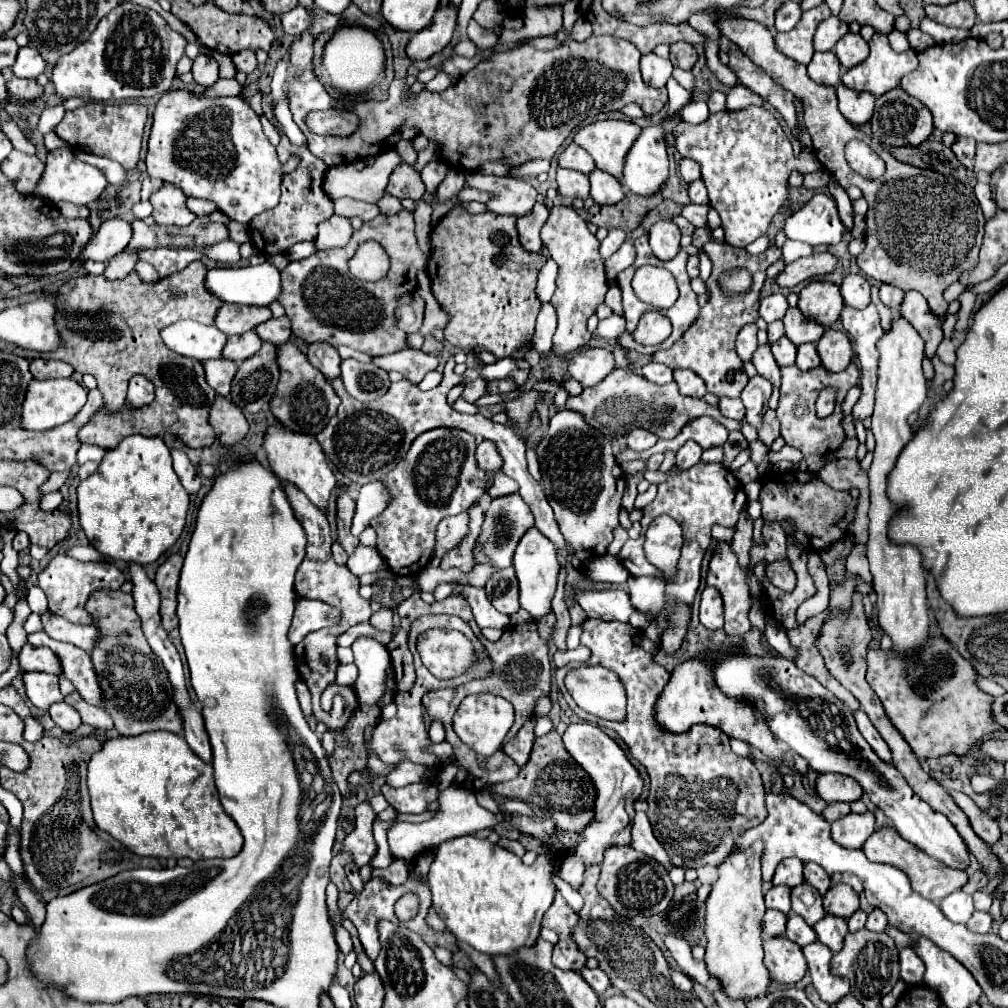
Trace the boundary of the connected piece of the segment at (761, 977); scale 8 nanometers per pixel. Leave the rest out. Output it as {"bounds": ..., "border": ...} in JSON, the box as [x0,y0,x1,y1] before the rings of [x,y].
{"bounds":[706,841,770,999],"border":[[[760,841],[748,849],[732,849],[732,853],[718,867],[720,877],[706,901],[706,965],[710,975],[716,977],[734,999],[766,995],[770,985],[770,977],[762,961],[764,949],[760,923],[766,913],[760,873],[762,849],[764,845],[760,845]]]}

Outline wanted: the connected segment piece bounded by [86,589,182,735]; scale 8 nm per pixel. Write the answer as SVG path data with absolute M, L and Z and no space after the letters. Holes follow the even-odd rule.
M102 589L92 593L86 607L96 617L94 625L102 631L100 645L94 647L90 657L94 661L100 687L104 691L106 709L108 713L116 715L116 731L120 735L140 735L156 729L182 733L182 717L174 699L170 699L172 685L168 681L168 673L160 657L156 657L150 649L140 629L140 617L136 615L132 595ZM128 671L132 673L132 691L130 681L124 679L124 673Z

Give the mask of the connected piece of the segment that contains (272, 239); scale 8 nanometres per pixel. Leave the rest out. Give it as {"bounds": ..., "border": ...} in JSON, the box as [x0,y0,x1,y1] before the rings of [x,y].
{"bounds":[250,137,334,255],"border":[[[282,137],[276,151],[278,151],[280,163],[286,163],[292,155],[300,157],[300,163],[292,173],[284,175],[280,203],[274,209],[264,211],[258,217],[254,217],[252,223],[250,223],[252,241],[254,241],[256,249],[264,255],[286,253],[298,241],[314,241],[314,237],[318,233],[318,223],[322,223],[324,219],[334,215],[334,203],[322,189],[324,173],[326,173],[328,167],[318,157],[314,157],[306,147],[292,145],[288,141],[288,137]]]}

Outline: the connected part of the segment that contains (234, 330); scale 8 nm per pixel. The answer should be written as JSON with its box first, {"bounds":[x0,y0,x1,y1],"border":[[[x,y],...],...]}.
{"bounds":[214,303,272,335],"border":[[[224,303],[214,319],[214,325],[230,335],[242,335],[246,331],[256,329],[256,325],[268,321],[272,317],[268,307],[248,307],[248,305],[232,305]]]}

